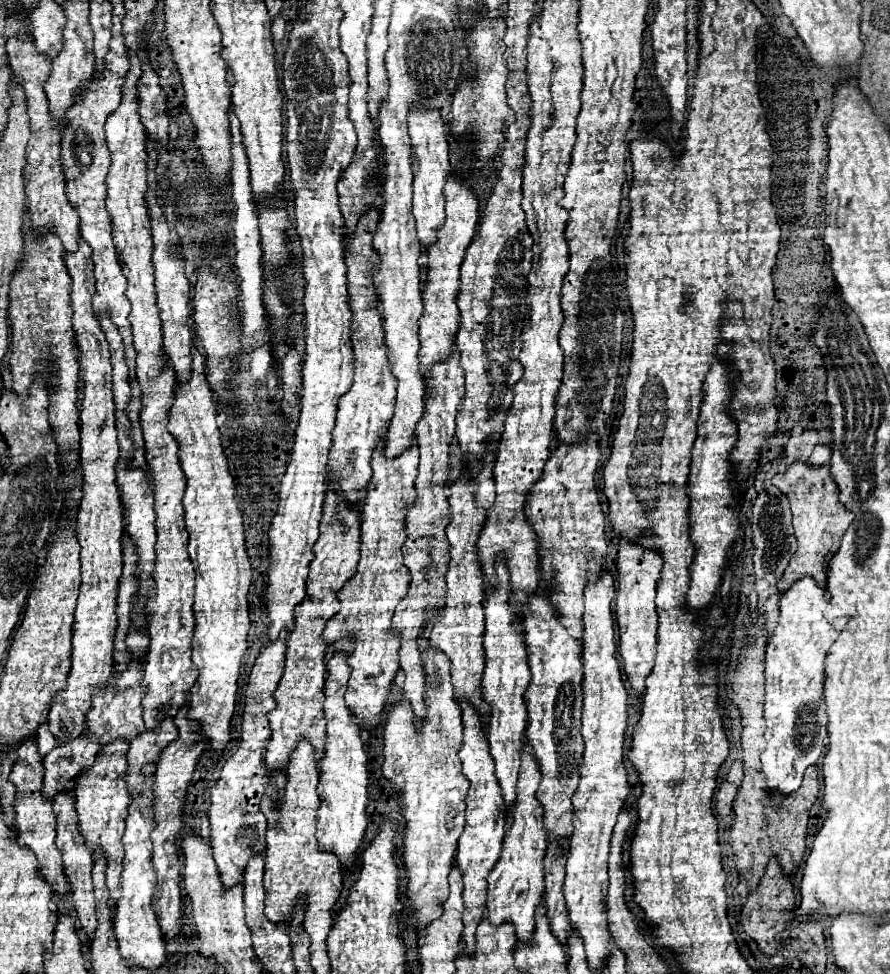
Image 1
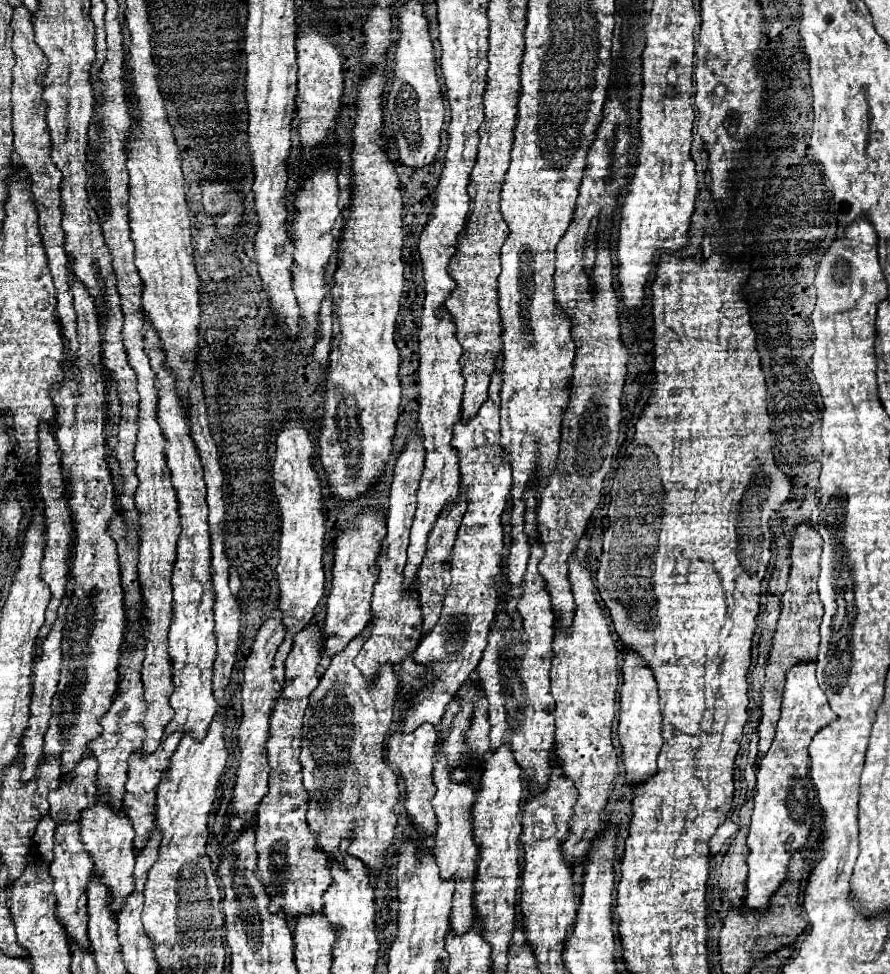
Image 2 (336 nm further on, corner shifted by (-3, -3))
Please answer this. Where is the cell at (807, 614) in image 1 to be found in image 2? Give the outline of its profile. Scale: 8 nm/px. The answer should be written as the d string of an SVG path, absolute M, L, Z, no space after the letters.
M799 662L785 674L785 690L781 700L781 718L777 722L775 740L757 770L757 794L751 816L751 830L747 836L749 846L749 876L747 876L747 908L767 908L769 896L781 886L787 876L789 854L801 850L807 842L813 822L819 816L817 794L809 780L809 744L813 736L835 720L827 704L825 692L815 678L815 662Z

